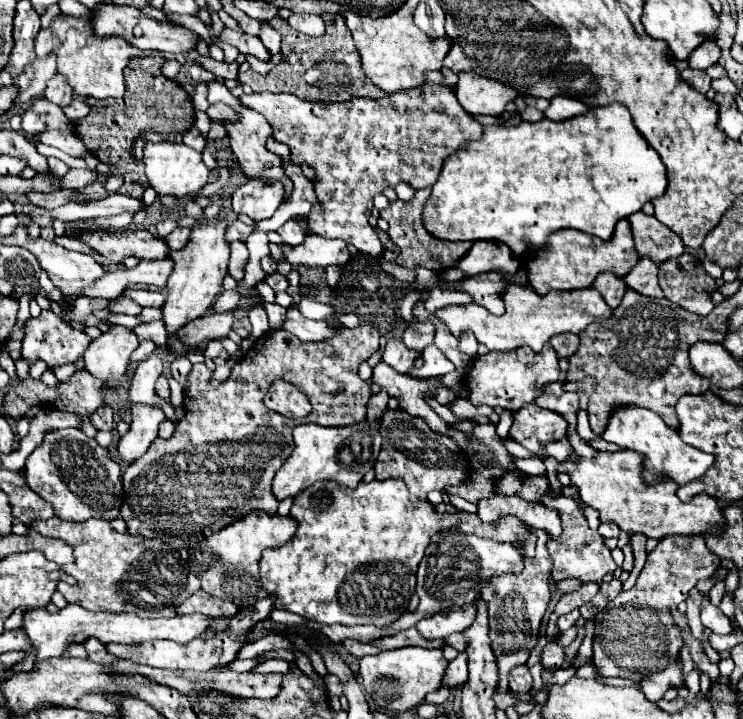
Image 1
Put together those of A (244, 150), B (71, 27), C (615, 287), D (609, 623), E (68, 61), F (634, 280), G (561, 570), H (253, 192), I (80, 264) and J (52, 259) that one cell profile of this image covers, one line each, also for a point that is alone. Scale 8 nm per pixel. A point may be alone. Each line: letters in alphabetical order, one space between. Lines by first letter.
A
B E
C
D
F
G
H
I J

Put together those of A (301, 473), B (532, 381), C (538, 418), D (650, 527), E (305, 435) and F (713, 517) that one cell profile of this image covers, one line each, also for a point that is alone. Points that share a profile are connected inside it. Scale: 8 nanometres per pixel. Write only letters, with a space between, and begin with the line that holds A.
A E
B
C
D F

